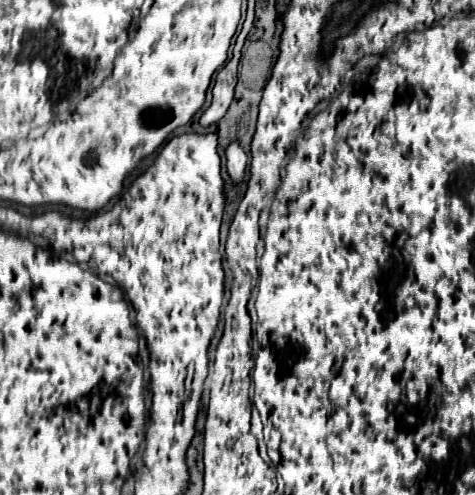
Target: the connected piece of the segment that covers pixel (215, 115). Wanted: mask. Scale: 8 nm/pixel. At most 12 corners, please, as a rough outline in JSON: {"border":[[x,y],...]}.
{"border":[[239,54],[219,70],[213,102],[199,120],[219,122],[233,102]]}

